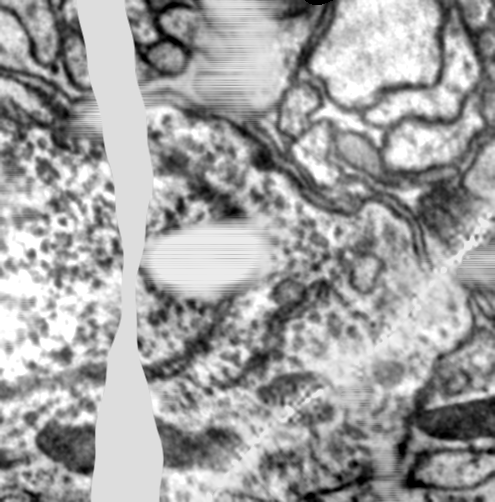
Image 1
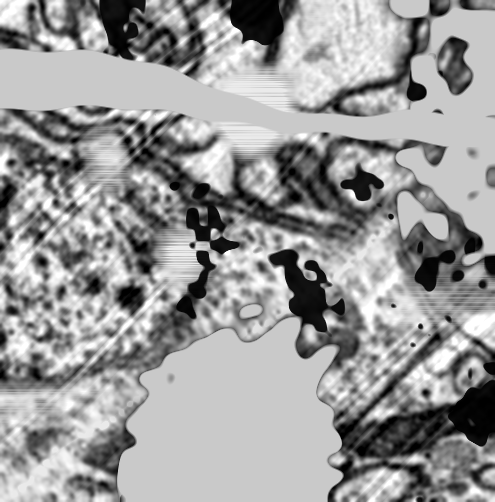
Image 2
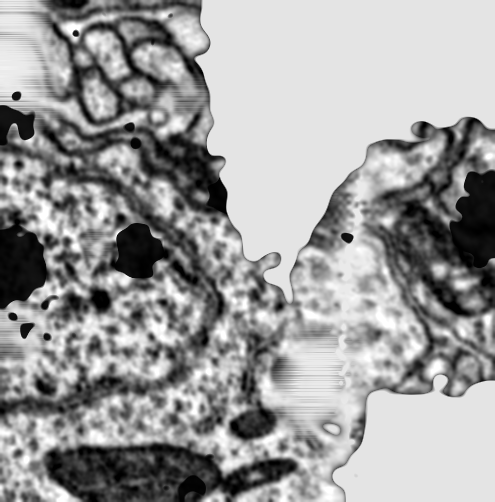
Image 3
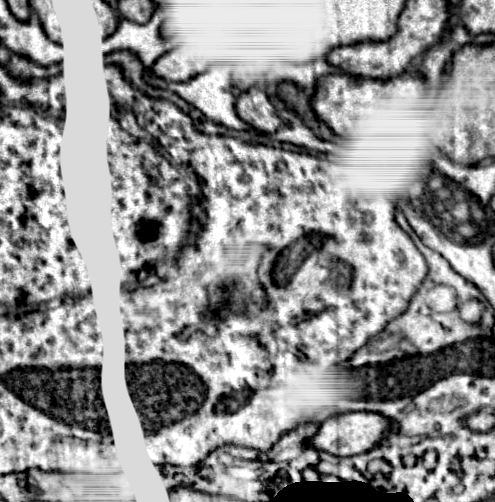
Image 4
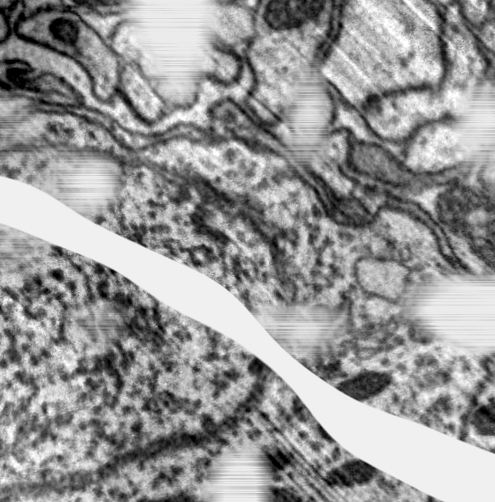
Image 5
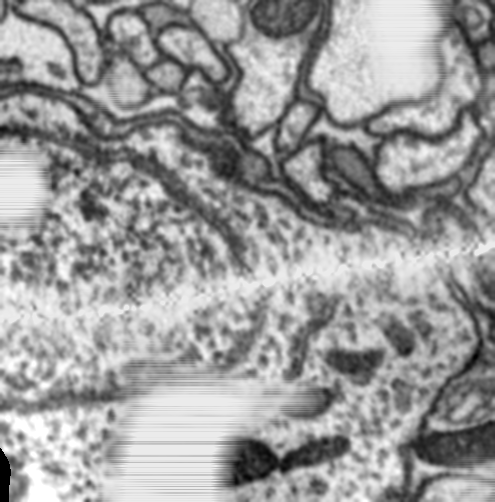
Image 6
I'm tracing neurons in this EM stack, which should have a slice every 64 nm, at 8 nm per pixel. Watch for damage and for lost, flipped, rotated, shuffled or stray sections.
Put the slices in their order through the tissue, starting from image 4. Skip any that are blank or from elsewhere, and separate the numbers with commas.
4, 2, 3, 6, 1, 5

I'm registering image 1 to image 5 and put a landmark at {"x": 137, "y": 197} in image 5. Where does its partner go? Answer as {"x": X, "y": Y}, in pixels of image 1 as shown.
{"x": 75, "y": 161}

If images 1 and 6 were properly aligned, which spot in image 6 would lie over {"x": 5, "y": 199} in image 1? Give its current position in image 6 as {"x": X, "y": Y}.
{"x": 49, "y": 220}

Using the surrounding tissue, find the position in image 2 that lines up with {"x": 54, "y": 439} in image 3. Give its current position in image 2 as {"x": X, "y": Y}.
{"x": 47, "y": 421}

